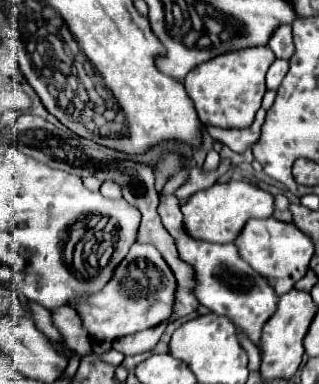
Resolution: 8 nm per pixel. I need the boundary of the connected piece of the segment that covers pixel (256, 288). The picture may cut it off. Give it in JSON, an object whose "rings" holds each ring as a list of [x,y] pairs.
{"rings":[[[160,195],[160,205],[158,213],[162,217],[164,229],[174,237],[178,255],[184,263],[188,263],[194,269],[194,295],[200,305],[210,309],[216,315],[226,315],[230,321],[256,345],[260,347],[260,335],[264,323],[274,315],[276,305],[278,305],[278,295],[274,287],[268,283],[266,277],[258,275],[238,253],[238,247],[234,243],[208,243],[208,241],[198,241],[190,237],[184,231],[184,221],[182,221],[182,211],[178,207],[178,199],[174,195],[162,197]]]}

